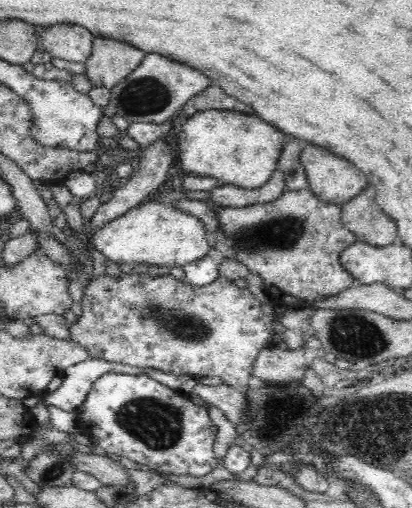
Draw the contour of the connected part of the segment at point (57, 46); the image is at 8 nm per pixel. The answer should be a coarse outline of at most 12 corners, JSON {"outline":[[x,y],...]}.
{"outline":[[46,26],[42,46],[52,57],[86,62],[92,34],[84,26]]}

